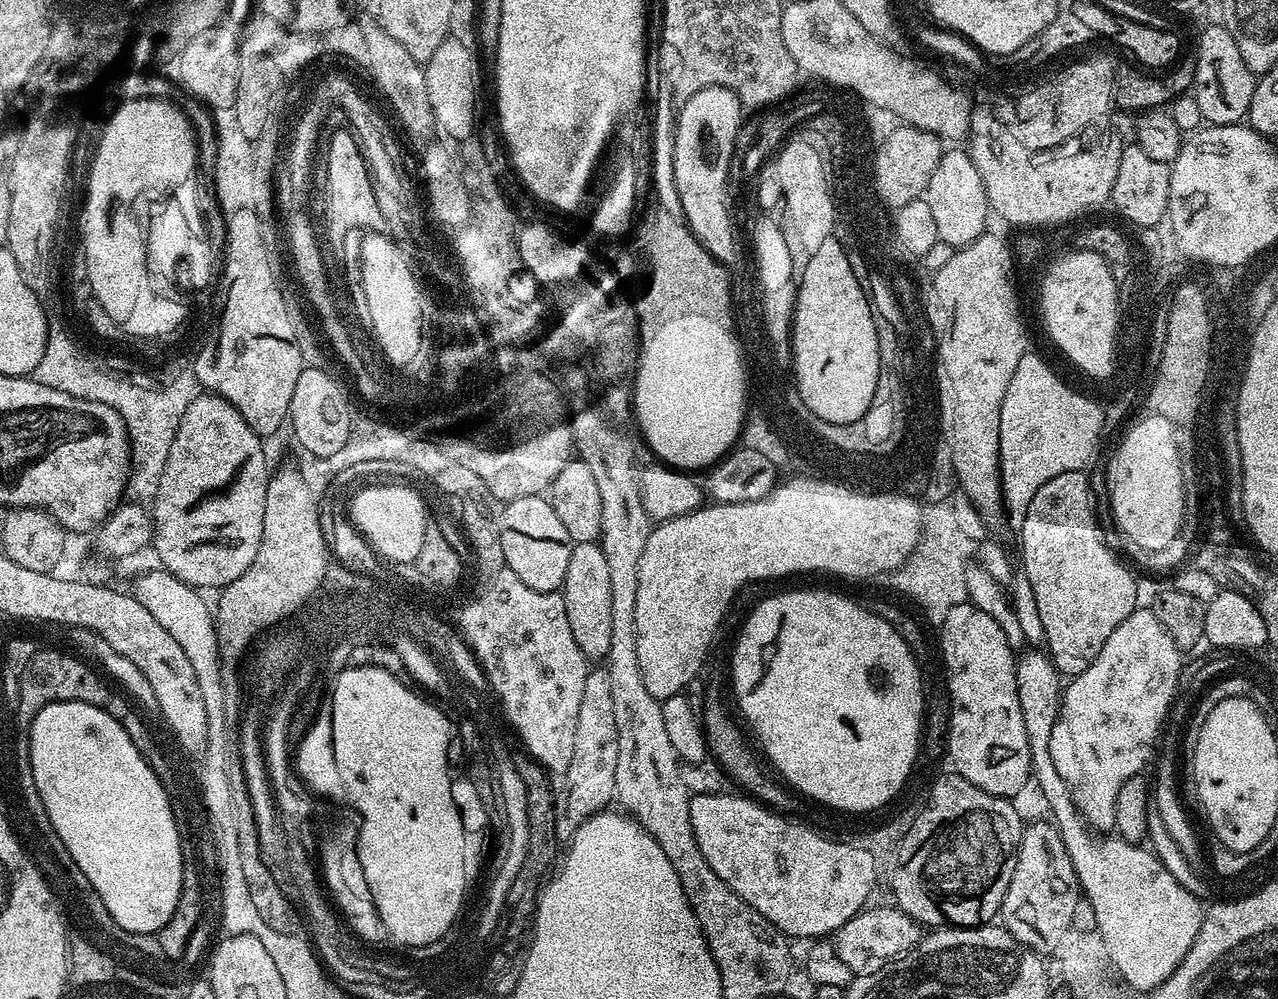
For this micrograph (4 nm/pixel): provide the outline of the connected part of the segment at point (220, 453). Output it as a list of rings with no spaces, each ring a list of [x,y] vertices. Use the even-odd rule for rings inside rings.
[[[197,394],[186,406],[174,443],[163,467],[158,494],[152,501],[153,543],[161,564],[180,581],[197,590],[219,590],[233,584],[249,568],[261,545],[262,520],[265,518],[266,486],[270,466],[266,461],[261,437],[230,406],[215,394]]]

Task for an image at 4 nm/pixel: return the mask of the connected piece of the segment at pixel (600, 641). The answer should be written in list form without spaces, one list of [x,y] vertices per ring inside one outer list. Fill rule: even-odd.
[[[599,543],[573,544],[562,591],[566,619],[574,633],[574,642],[578,642],[578,650],[582,650],[589,661],[603,661],[610,650],[610,565],[606,563],[606,554]]]

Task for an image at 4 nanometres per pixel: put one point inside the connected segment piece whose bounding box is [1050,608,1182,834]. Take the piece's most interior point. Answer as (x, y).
(1110, 716)

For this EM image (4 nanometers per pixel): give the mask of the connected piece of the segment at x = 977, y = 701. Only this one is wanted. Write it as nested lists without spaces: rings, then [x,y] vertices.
[[[956,608],[947,616],[944,624],[944,649],[946,670],[951,671],[946,694],[952,699],[952,717],[948,720],[948,756],[952,759],[955,775],[966,778],[974,786],[995,796],[1016,798],[1030,784],[1032,759],[1026,734],[1026,722],[1022,722],[1022,706],[1018,706],[1016,685],[1017,653],[1013,652],[1002,626],[983,610]]]

